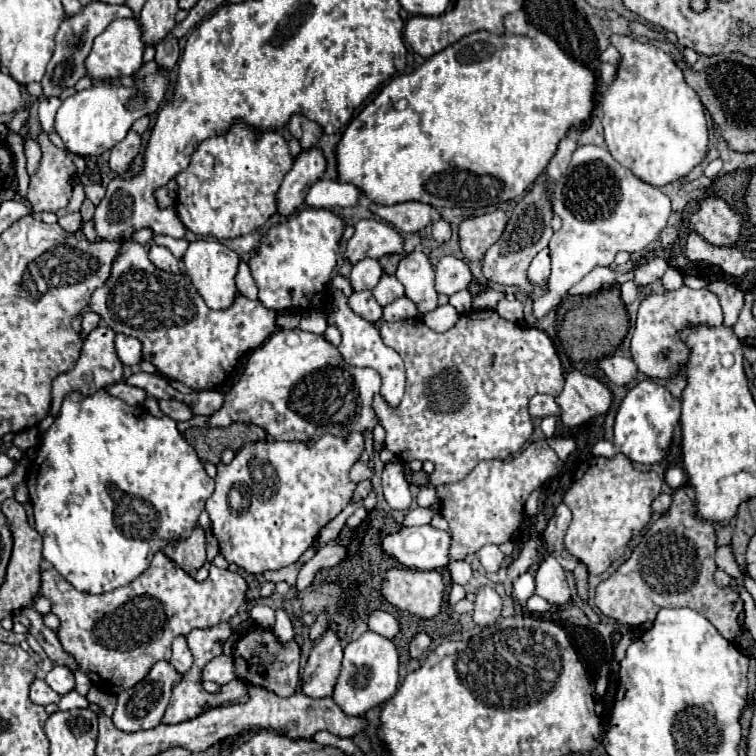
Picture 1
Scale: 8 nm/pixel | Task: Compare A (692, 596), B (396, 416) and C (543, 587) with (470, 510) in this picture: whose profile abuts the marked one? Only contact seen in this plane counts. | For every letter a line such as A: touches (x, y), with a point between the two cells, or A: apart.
A: apart
B: touches (482, 461)
C: apart

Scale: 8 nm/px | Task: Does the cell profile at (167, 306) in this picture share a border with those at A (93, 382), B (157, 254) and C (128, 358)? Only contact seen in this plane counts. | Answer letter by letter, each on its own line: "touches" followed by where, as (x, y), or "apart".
A: touches (111, 328)
B: touches (158, 267)
C: touches (133, 337)

